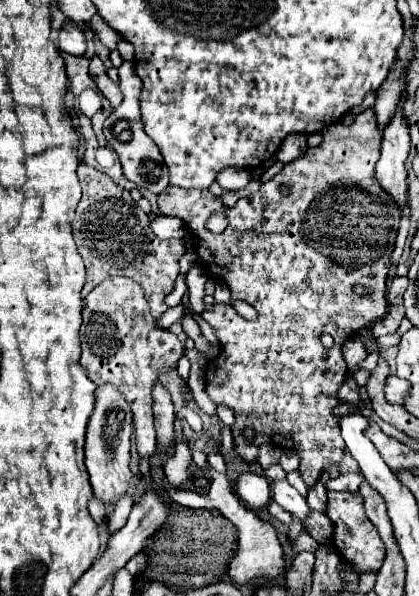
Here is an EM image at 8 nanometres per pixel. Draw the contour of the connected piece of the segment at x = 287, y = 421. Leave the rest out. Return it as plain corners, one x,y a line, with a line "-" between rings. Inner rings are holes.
365,109
351,125
335,123
321,135
323,141
317,147
307,149
303,157
287,163
271,181
263,183
257,193
239,199
235,207
225,207
209,189
187,191
169,185
157,195
161,215
177,217
187,229
191,227
191,233
197,237
195,253
203,263
205,275
225,283
231,291
231,303
213,305
213,309
203,311
203,319
215,329
221,341
221,353
207,365
209,375
205,373
205,391
215,403
227,403
227,407
233,409
235,449
259,449
263,441
273,441
285,451
303,455
299,471
307,487
313,487
319,481
319,475
327,465
343,459
345,443
339,431
339,417
331,415
331,409
339,405
337,391
347,373
341,345
361,327
381,319
389,309
385,281
401,217
395,199
375,183
375,163
381,145
375,111
-
283,185
289,189
289,195
279,193
-
215,211
225,213
229,219
227,229
219,235
205,229
207,217
-
233,301
245,301
255,307
257,319
243,319
235,311
-
323,333
335,339
331,349
323,347
-
247,425
255,431
255,443
251,447
241,435

